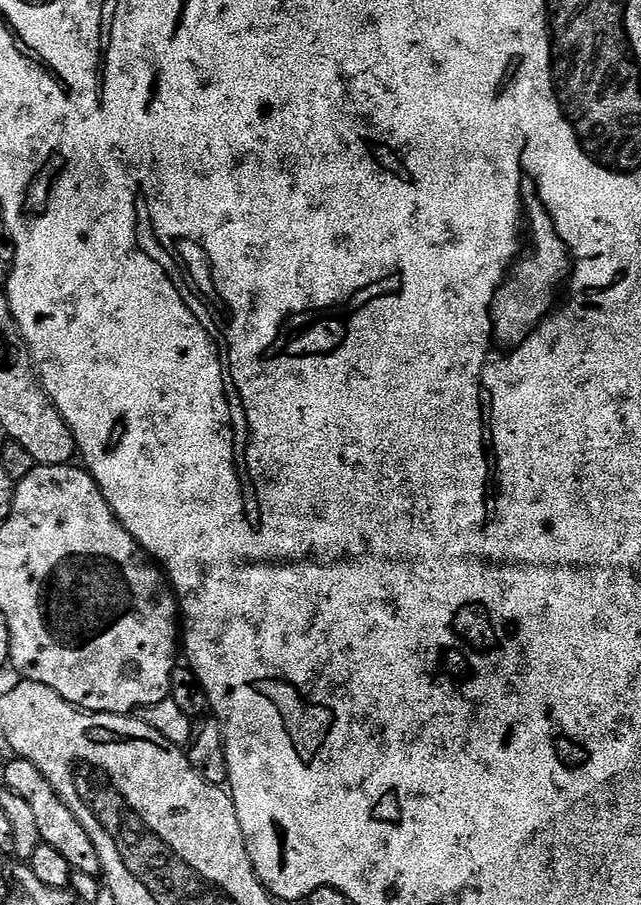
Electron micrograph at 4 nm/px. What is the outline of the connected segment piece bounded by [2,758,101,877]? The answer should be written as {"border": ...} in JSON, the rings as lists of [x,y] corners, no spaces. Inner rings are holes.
{"border":[[[12,758],[4,768],[2,784],[3,787],[14,790],[14,794],[18,794],[27,802],[32,809],[34,819],[38,821],[41,841],[54,846],[58,854],[63,854],[66,862],[70,862],[73,872],[90,874],[94,877],[101,875],[98,850],[94,850],[94,842],[90,842],[90,834],[86,834],[86,830],[82,828],[82,822],[74,818],[74,814],[64,805],[62,798],[58,798],[58,794],[50,786],[50,782],[46,782],[42,770],[34,766],[34,762]]]}

